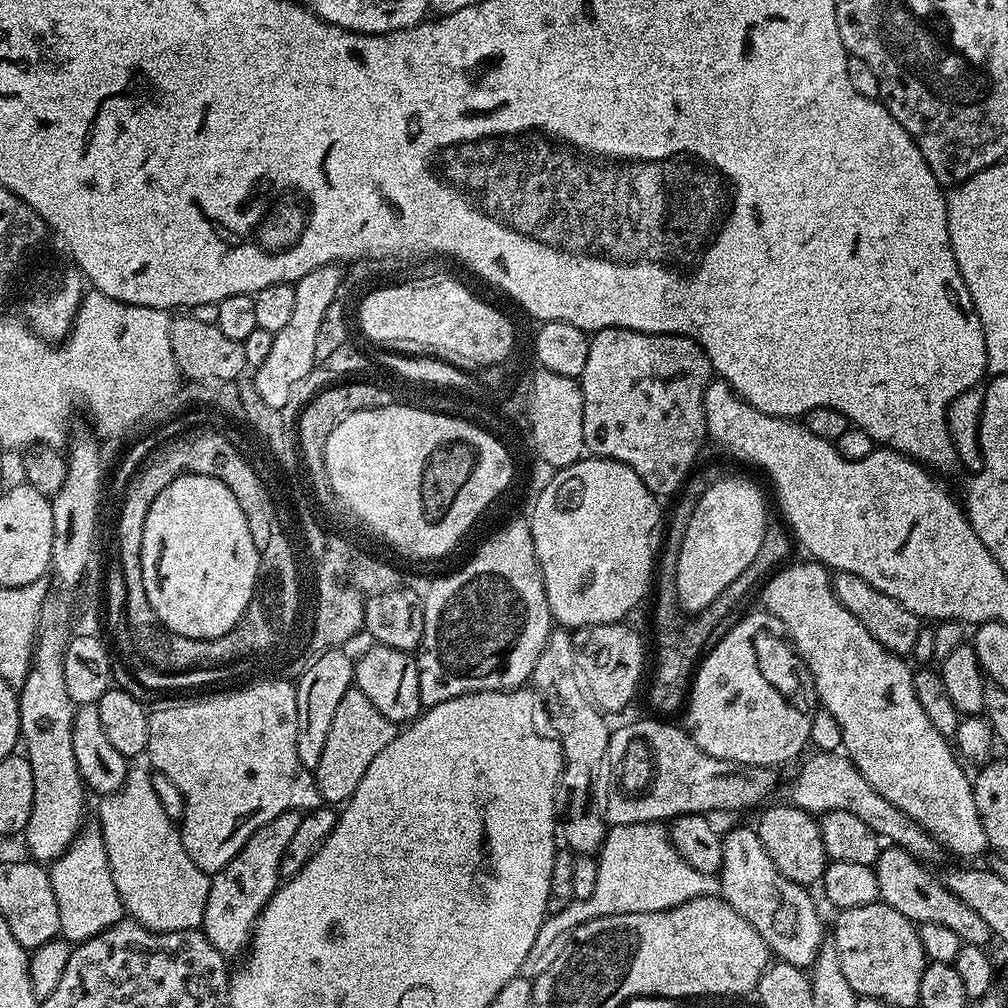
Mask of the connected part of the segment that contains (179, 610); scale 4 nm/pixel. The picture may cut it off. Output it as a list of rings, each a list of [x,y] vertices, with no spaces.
[[[202,474],[182,475],[150,506],[150,514],[146,514],[146,530],[142,530],[142,586],[146,586],[146,598],[150,598],[150,606],[154,614],[174,634],[182,634],[186,638],[195,640],[213,640],[222,634],[226,634],[240,621],[250,598],[256,593],[256,579],[258,578],[258,550],[254,546],[254,538],[250,538],[250,526],[246,522],[246,514],[242,514],[242,506],[238,506],[238,498],[230,494],[226,482],[218,482],[218,478],[210,478]]]

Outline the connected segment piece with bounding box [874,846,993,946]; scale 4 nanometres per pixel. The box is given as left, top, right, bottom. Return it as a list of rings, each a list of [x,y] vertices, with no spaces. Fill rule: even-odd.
[[[895,846],[881,847],[880,857],[877,858],[874,867],[878,878],[880,900],[898,910],[898,914],[905,916],[913,924],[917,926],[926,923],[941,924],[949,930],[954,930],[960,941],[966,944],[984,946],[987,945],[987,940],[993,939],[992,931],[985,919],[974,910],[970,910],[966,902],[962,902],[946,887],[939,875],[927,872],[924,869],[927,867],[906,850]]]

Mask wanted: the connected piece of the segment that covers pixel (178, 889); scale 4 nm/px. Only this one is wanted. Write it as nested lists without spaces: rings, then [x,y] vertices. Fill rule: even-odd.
[[[129,767],[126,782],[122,782],[120,789],[99,801],[98,827],[106,846],[110,874],[114,874],[118,898],[122,898],[125,913],[131,919],[152,932],[190,932],[203,925],[206,898],[212,881],[209,873],[203,872],[198,866],[194,866],[194,862],[190,862],[190,854],[186,854],[186,846],[182,846],[177,821],[171,820],[166,810],[162,810],[162,802],[154,790],[152,772],[145,768]]]

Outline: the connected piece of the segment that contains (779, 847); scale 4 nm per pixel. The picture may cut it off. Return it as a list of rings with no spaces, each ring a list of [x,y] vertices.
[[[791,802],[783,803],[776,804],[773,808],[765,807],[759,813],[760,821],[755,821],[754,824],[756,833],[760,835],[762,846],[766,846],[766,854],[770,854],[774,866],[778,866],[778,870],[782,870],[786,878],[790,878],[795,884],[812,886],[815,880],[816,883],[823,881],[824,870],[830,863],[822,846],[817,817],[811,812],[795,808]]]

